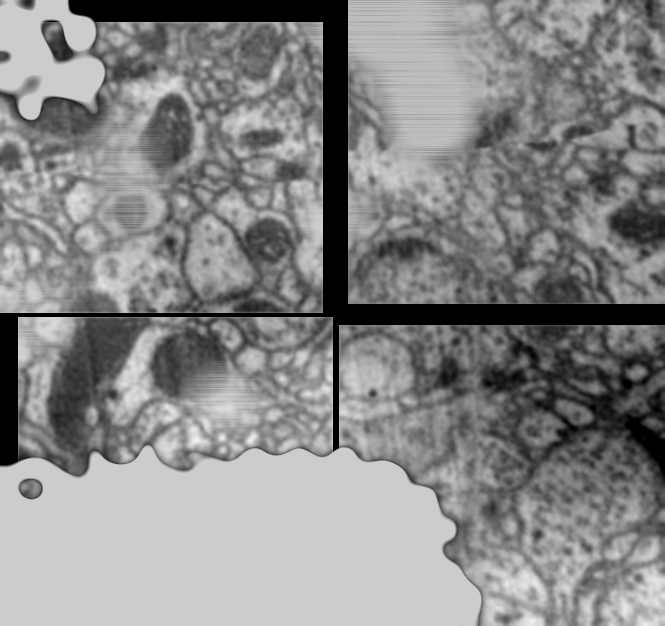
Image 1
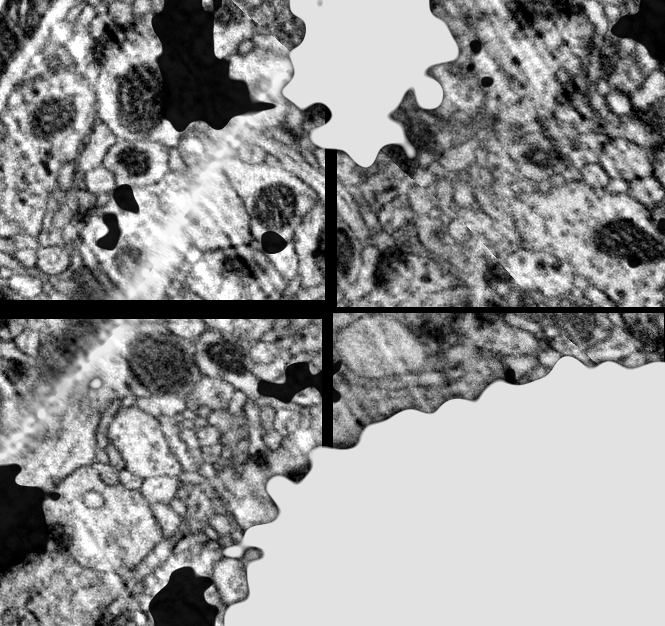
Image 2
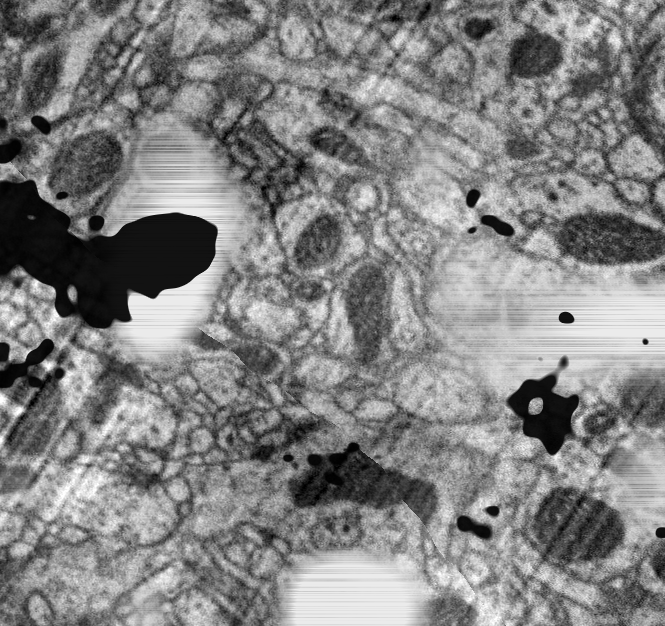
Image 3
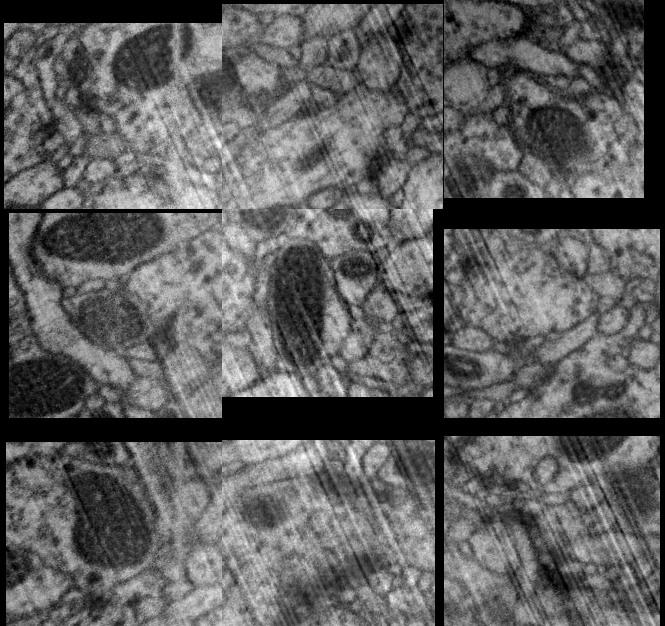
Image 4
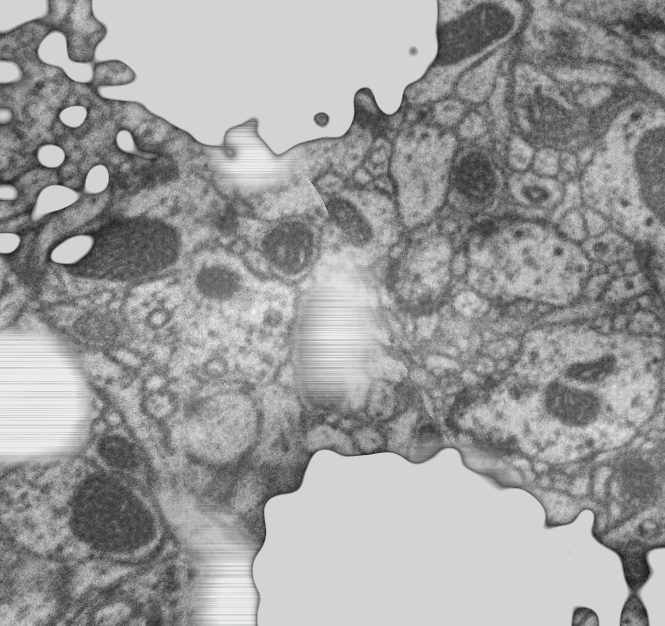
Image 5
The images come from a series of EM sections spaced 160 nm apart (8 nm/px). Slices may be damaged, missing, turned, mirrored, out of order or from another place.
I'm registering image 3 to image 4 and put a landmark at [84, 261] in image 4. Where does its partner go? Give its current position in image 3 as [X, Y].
[602, 269]

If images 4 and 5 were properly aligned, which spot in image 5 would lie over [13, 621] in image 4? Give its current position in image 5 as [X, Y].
[17, 614]

